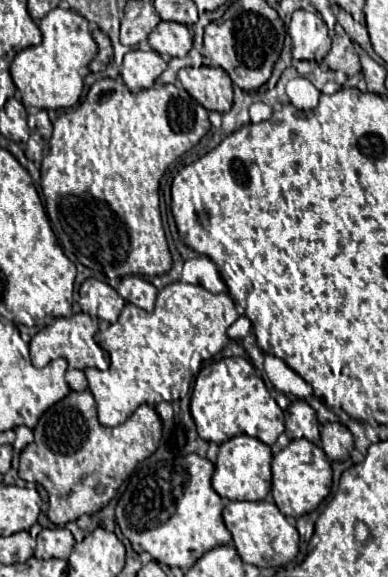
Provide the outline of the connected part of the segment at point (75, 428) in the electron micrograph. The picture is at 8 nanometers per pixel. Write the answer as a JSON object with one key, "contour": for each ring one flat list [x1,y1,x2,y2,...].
{"contour":[[71,391,41,415,33,433,33,443,21,451,19,477,45,487,49,495,47,517,65,527,65,523,77,521,83,513,93,515,103,509,137,463,155,453,161,439,161,419,155,407,141,405,125,423,103,427,97,419,91,391]]}

